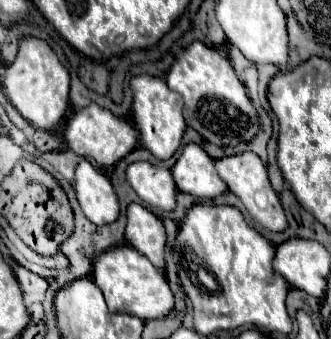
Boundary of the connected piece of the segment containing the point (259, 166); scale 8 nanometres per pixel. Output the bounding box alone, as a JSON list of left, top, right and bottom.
[216,152,288,232]

